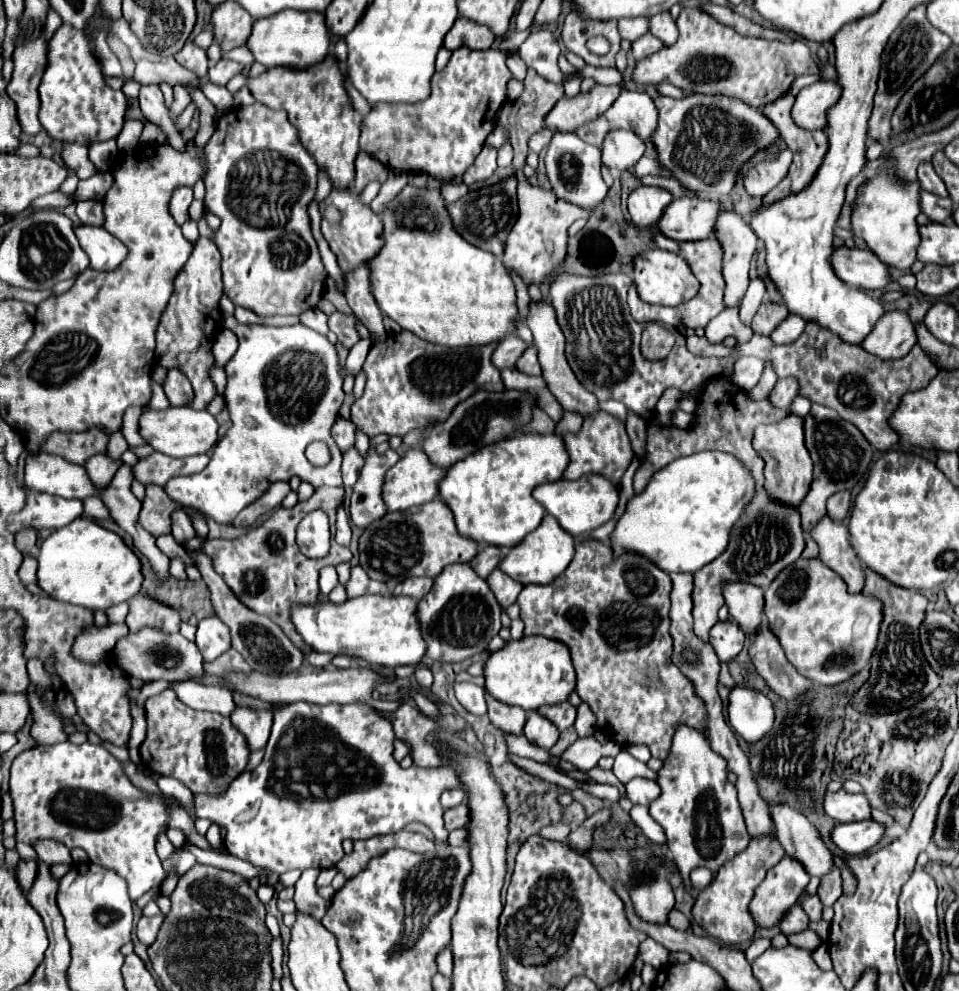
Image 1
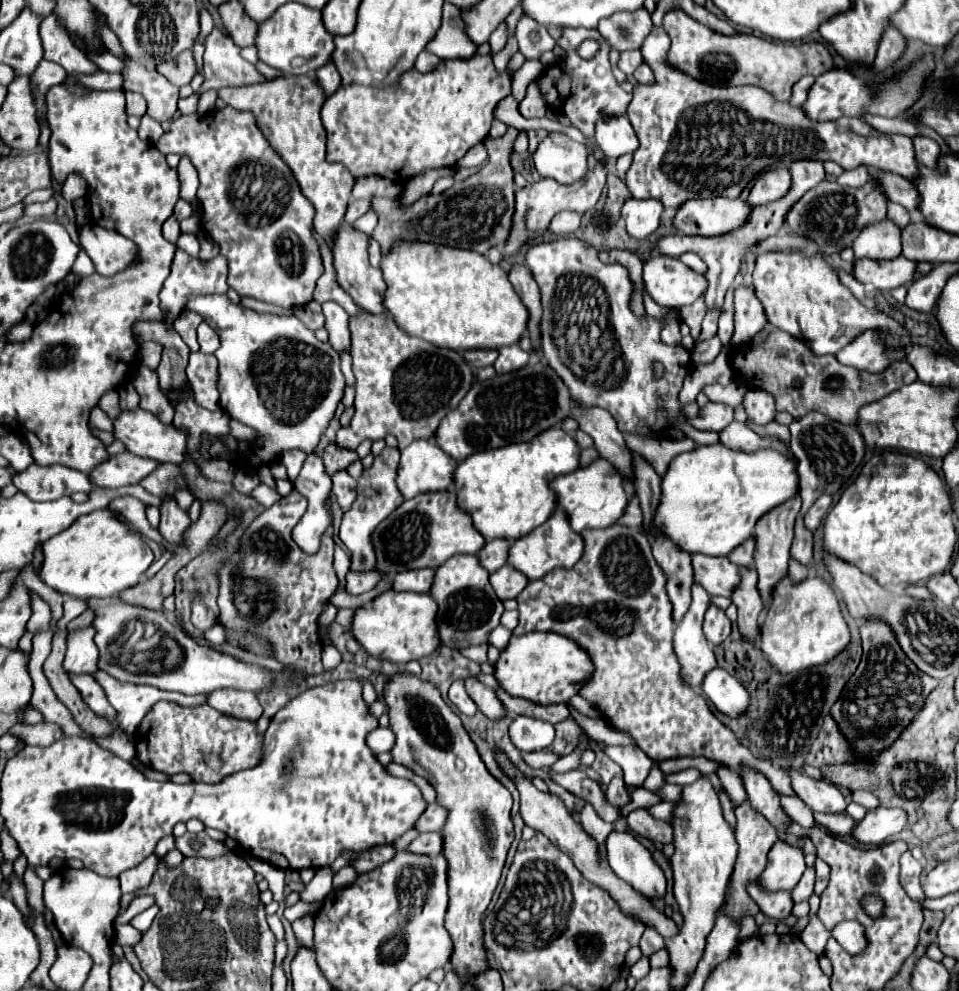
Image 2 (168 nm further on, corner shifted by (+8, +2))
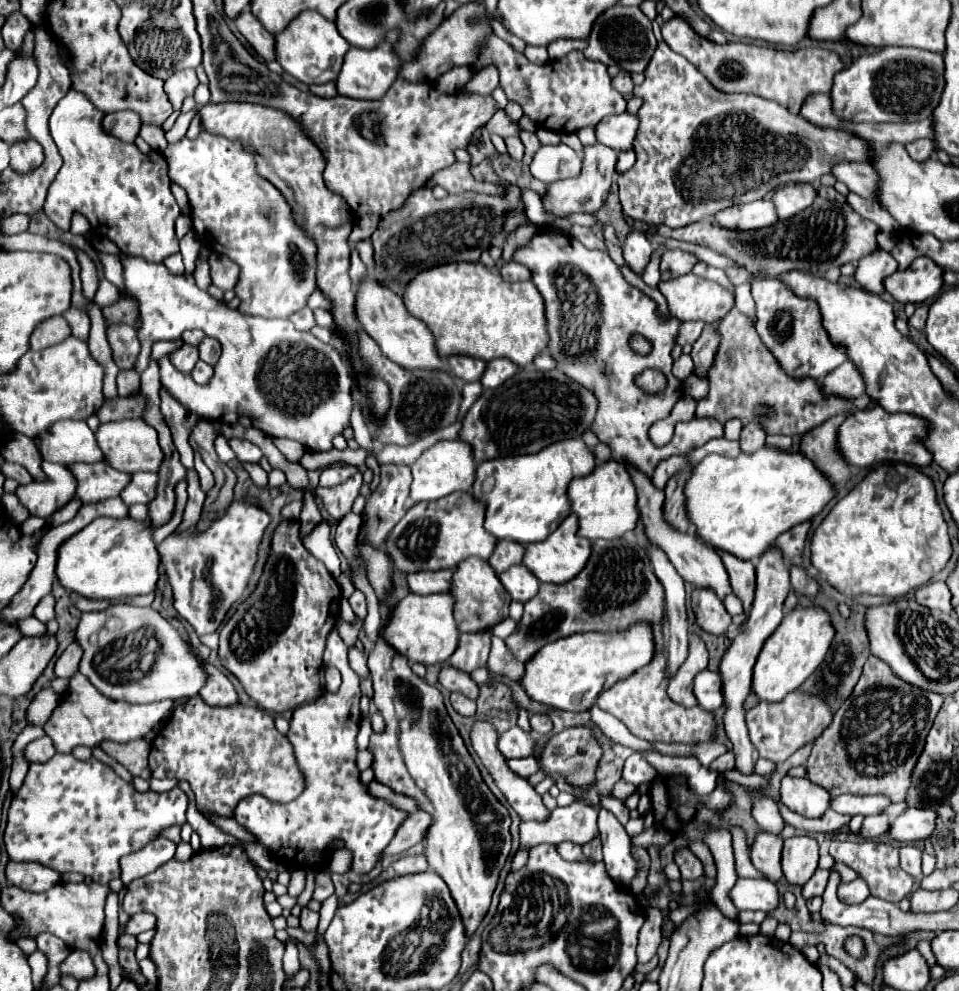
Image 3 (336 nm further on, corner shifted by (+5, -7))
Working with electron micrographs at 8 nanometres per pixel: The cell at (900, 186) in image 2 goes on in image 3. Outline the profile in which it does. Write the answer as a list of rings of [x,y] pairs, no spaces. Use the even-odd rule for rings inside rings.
[[[843,162],[837,164],[831,174],[843,182],[849,192],[859,194],[861,198],[875,198],[875,190],[879,184],[879,176],[875,172],[875,168],[871,168],[871,164],[867,162]]]

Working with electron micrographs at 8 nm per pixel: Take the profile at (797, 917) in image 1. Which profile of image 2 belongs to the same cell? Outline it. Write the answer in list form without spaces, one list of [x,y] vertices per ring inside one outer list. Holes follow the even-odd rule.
[[[752,883],[748,887],[748,893],[752,895],[752,899],[758,903],[760,911],[776,921],[784,921],[786,917],[790,917],[794,901],[790,897],[788,891],[776,891],[776,893],[766,893],[762,891],[756,883]]]

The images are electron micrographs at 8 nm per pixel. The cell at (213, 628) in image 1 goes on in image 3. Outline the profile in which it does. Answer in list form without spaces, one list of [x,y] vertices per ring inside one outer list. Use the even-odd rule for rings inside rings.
[[[233,500],[229,504],[229,508],[223,512],[223,516],[215,518],[207,530],[199,530],[195,524],[183,532],[169,534],[157,546],[159,556],[161,556],[161,564],[165,568],[169,586],[173,590],[173,598],[175,598],[173,606],[179,612],[179,616],[185,618],[195,628],[197,636],[215,632],[221,626],[221,622],[225,620],[229,608],[241,600],[241,596],[249,584],[249,578],[253,576],[253,568],[257,564],[257,550],[259,550],[263,532],[269,526],[269,522],[271,522],[271,516],[263,508],[247,506],[243,502]]]

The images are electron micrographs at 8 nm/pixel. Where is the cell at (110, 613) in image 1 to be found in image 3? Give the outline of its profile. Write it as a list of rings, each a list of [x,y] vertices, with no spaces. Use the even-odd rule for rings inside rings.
[[[71,642],[67,646],[67,650],[55,662],[55,668],[53,668],[55,676],[57,678],[71,678],[71,676],[75,676],[79,660],[81,660],[81,654],[83,654],[81,646],[77,642]]]

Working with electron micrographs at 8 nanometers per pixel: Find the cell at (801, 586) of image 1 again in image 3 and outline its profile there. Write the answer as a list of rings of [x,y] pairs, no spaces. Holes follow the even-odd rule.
[[[807,608],[807,610],[793,610],[783,622],[777,626],[773,636],[769,636],[761,648],[757,664],[753,668],[753,694],[757,694],[763,702],[779,702],[789,692],[797,690],[823,662],[835,630],[831,626],[829,614],[821,608]]]

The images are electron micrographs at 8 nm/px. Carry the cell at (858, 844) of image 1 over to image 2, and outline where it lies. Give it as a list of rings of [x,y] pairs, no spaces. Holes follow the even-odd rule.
[[[878,807],[868,811],[862,821],[852,829],[852,837],[864,845],[880,845],[900,833],[906,825],[906,813],[902,809]]]

